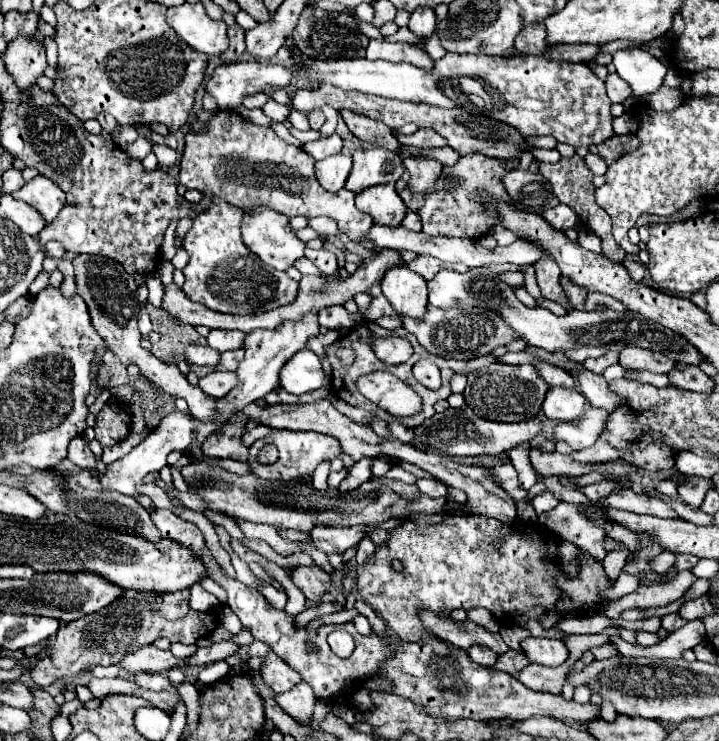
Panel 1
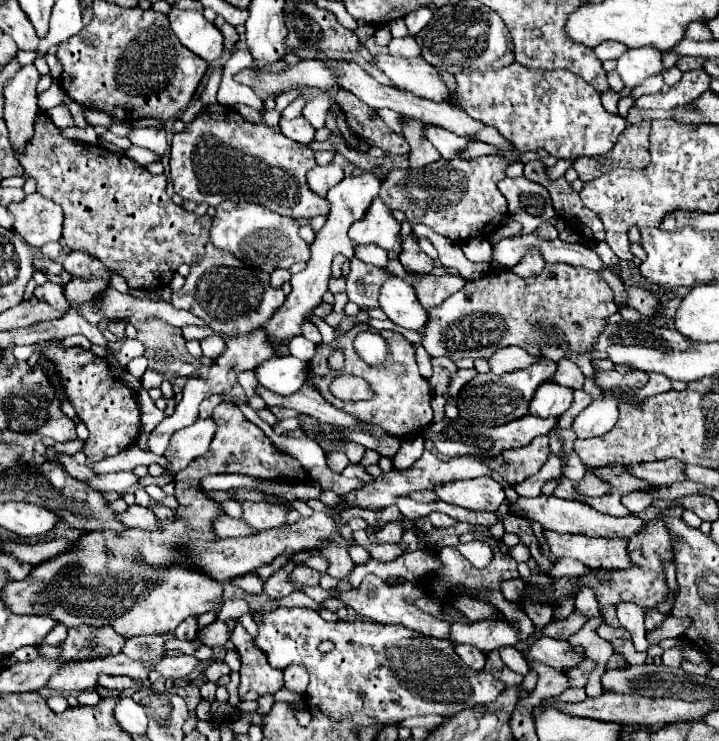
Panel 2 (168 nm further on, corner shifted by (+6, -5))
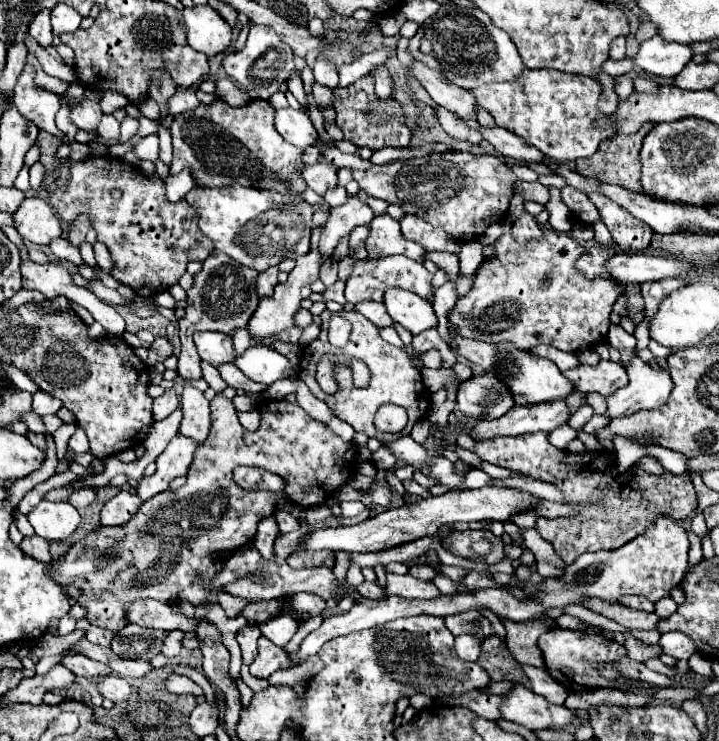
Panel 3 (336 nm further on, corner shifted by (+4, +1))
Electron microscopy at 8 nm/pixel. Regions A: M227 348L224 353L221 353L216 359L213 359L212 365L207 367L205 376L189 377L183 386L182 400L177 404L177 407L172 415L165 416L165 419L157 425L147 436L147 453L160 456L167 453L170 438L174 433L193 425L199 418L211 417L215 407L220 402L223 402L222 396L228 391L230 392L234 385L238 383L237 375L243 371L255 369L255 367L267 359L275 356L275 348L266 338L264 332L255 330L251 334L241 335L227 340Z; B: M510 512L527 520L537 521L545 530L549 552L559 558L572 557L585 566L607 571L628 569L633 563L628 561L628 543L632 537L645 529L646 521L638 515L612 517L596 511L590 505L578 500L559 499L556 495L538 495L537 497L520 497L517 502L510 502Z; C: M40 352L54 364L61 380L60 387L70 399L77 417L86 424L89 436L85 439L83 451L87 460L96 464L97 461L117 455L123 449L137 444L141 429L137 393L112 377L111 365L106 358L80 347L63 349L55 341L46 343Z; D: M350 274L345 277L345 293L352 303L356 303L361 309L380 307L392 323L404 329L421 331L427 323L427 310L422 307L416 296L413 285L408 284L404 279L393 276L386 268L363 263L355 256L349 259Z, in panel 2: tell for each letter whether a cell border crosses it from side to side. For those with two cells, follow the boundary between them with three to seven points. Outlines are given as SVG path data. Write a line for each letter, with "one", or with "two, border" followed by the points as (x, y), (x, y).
A: two, border (222, 395), (219, 393), (210, 394), (198, 406), (199, 417)
B: two, border (545, 530), (584, 534), (586, 536), (617, 537), (623, 538), (628, 542)
C: one
D: two, border (393, 276), (378, 290), (377, 300), (379, 306)

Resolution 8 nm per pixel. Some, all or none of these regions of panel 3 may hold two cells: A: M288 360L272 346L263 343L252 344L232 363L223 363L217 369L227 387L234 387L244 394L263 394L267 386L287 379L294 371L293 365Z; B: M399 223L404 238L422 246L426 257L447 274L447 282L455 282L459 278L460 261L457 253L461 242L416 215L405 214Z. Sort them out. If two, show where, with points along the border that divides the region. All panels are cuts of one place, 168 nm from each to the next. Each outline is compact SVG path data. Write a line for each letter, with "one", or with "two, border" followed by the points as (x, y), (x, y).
A: two, border (233, 361), (233, 364), (248, 378), (267, 385)
B: two, border (456, 254), (447, 250), (435, 250), (426, 255)

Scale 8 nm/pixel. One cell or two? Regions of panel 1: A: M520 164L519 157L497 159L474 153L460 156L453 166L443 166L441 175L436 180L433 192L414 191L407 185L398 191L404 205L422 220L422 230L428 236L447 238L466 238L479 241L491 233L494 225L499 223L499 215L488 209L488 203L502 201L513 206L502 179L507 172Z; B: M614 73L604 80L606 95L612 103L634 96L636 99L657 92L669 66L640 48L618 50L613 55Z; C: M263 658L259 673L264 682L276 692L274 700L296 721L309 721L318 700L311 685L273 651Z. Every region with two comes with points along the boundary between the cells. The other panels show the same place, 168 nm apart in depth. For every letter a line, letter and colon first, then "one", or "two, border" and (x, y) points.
A: one
B: two, border (615, 71), (628, 84), (633, 95)
C: two, border (303, 679), (287, 691), (276, 694)

